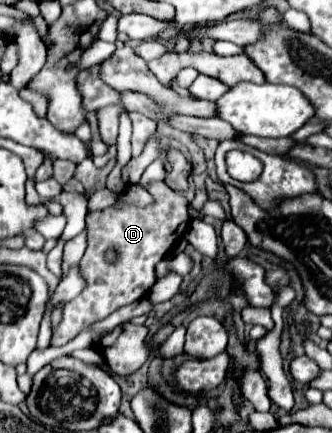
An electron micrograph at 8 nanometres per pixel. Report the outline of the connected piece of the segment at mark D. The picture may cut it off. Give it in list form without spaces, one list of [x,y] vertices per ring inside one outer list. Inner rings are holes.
[[[164,148],[166,158],[166,178],[164,182],[172,188],[166,188],[164,182],[154,182],[148,192],[154,196],[154,204],[146,208],[120,208],[120,210],[104,210],[92,212],[86,216],[88,226],[88,248],[84,258],[80,260],[80,272],[86,278],[84,292],[68,302],[62,310],[62,318],[58,326],[52,330],[50,346],[64,346],[74,340],[82,330],[90,328],[94,322],[104,320],[120,306],[142,300],[156,282],[156,264],[168,254],[168,250],[184,236],[186,230],[178,230],[190,222],[186,204],[188,200],[180,196],[188,188],[188,176],[192,172],[192,164],[184,158],[184,154],[176,148]],[[108,248],[118,250],[116,264],[108,264],[104,260],[104,252]]]

